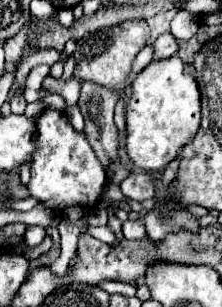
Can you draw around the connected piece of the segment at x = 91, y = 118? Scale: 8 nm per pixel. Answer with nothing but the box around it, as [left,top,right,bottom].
[80,80,118,168]

